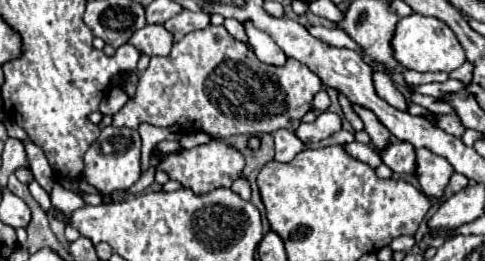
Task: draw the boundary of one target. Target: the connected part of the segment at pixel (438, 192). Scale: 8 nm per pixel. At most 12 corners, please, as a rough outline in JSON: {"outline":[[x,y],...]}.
{"outline":[[416,150],[416,176],[426,196],[442,198],[454,168]]}

